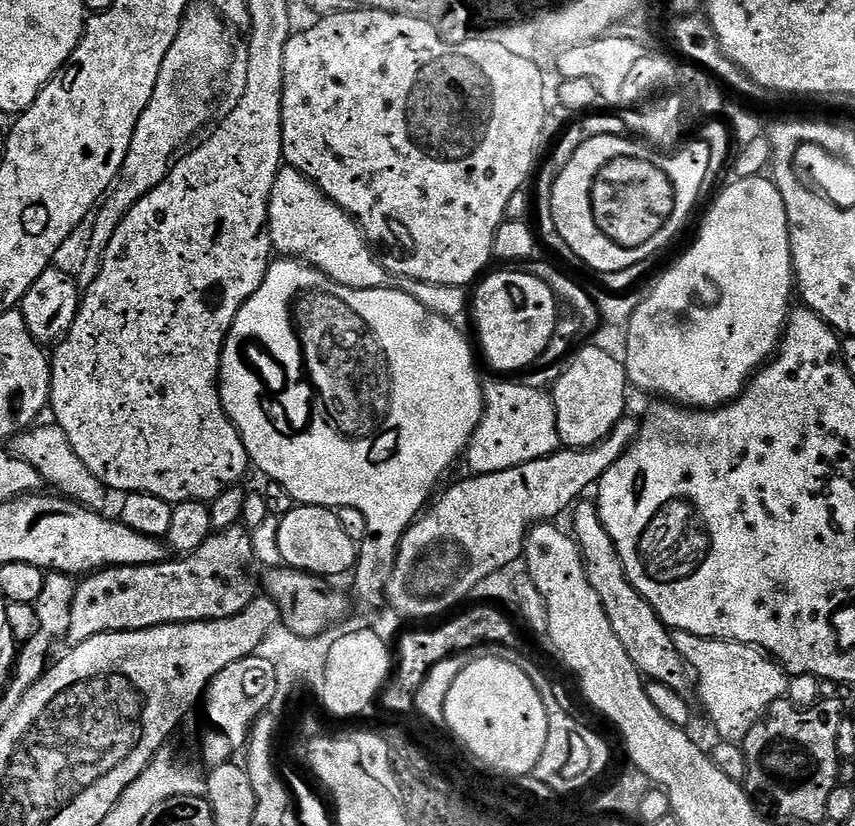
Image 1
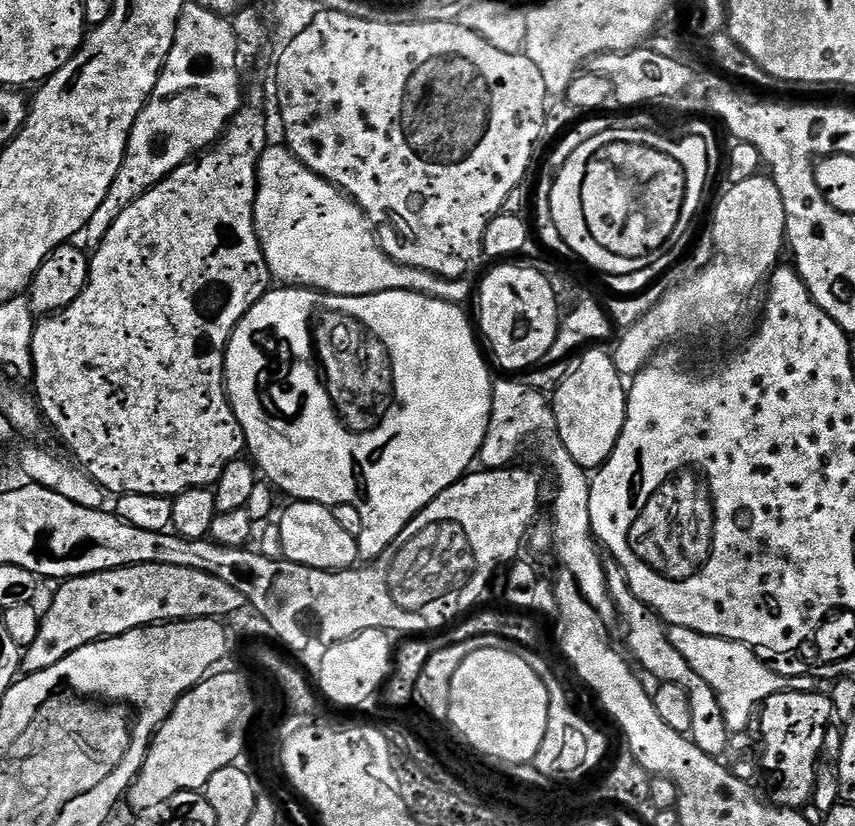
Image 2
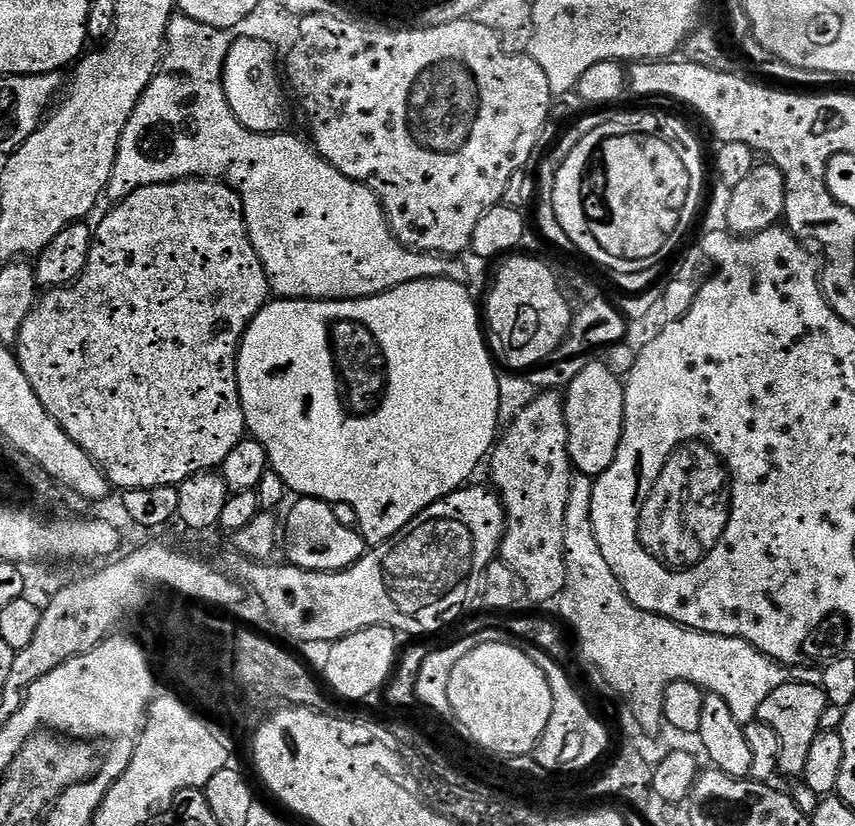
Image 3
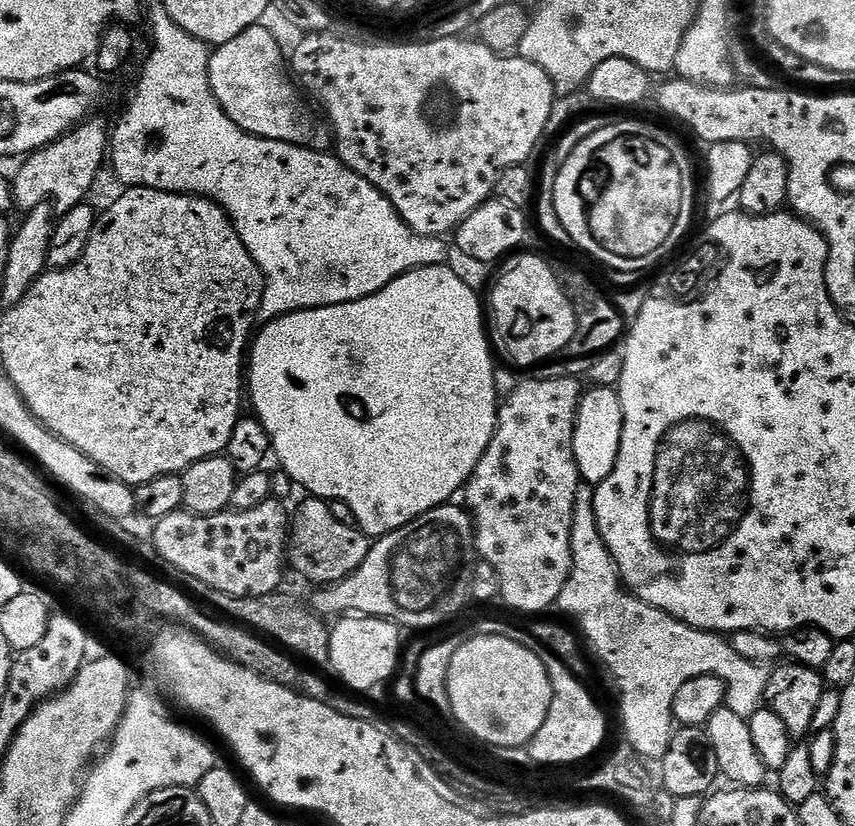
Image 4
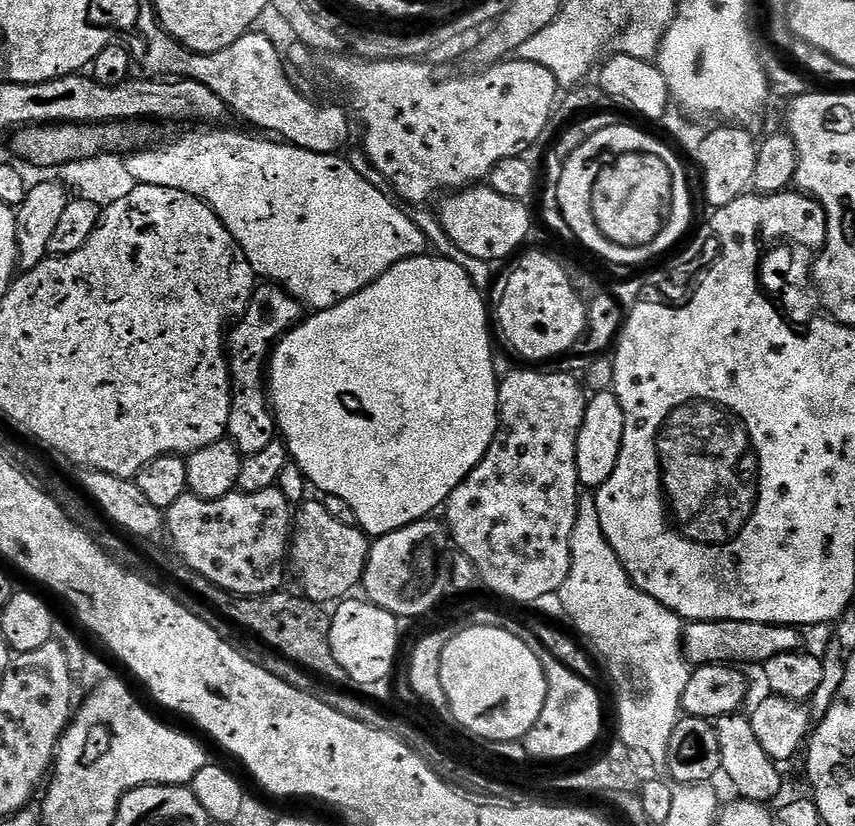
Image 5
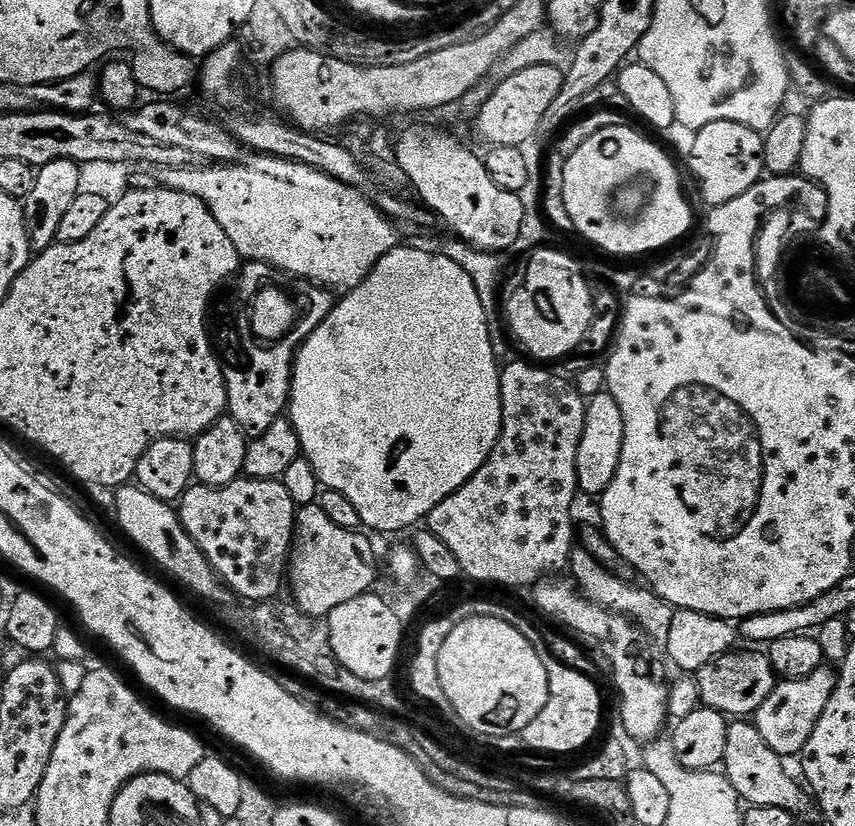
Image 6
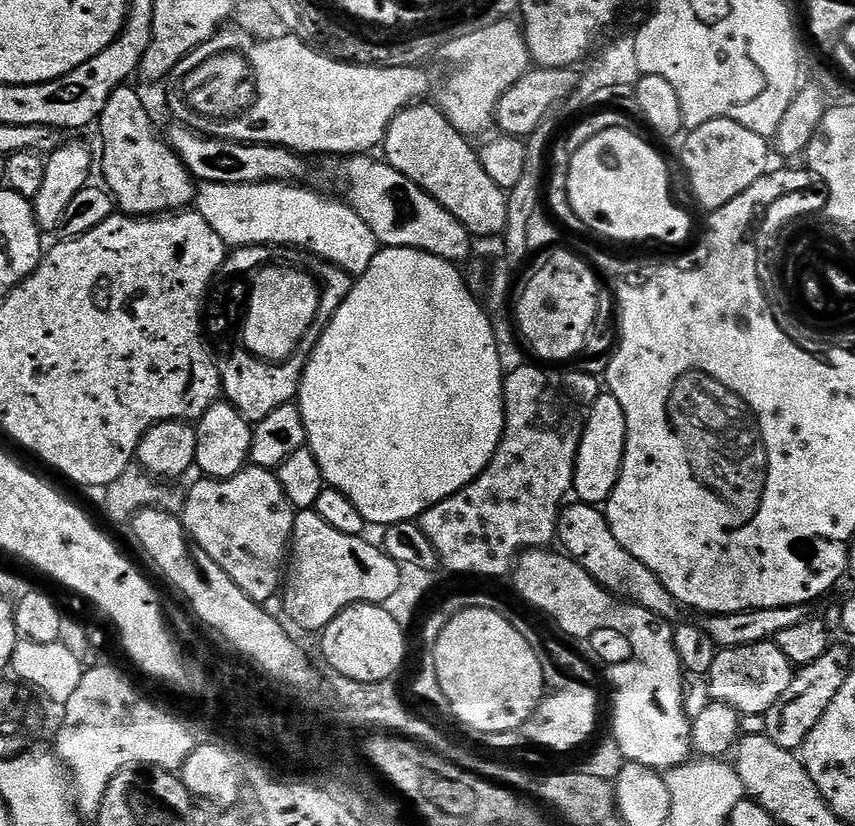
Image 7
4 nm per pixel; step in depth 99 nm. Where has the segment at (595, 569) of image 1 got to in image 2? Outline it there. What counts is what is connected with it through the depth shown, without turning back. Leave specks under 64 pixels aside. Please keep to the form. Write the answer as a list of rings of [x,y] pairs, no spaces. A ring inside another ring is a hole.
[[[611,558],[605,559],[604,571],[608,574],[608,593],[612,599],[611,607],[616,608],[621,622],[624,623],[624,632],[628,635],[629,649],[627,648],[627,651],[630,656],[630,651],[632,651],[633,657],[631,656],[631,659],[637,665],[640,663],[656,679],[656,682],[682,686],[682,690],[688,692],[690,698],[690,730],[687,735],[698,746],[698,750],[702,750],[707,756],[723,757],[723,752],[729,751],[730,748],[730,733],[726,726],[726,718],[722,718],[722,706],[718,702],[718,694],[714,694],[714,690],[710,690],[706,678],[697,674],[690,666],[690,662],[686,662],[686,658],[682,658],[682,654],[678,654],[674,642],[670,642],[668,628],[664,621],[639,600],[634,594],[634,590],[630,590],[630,582],[624,571],[621,570],[620,563]]]

